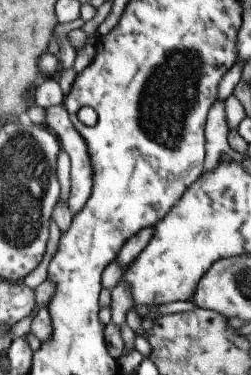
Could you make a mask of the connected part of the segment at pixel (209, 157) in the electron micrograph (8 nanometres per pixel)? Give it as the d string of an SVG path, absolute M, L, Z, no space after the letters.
M215 101L207 113L204 126L205 144L202 171L215 169L215 165L219 165L219 159L222 159L229 152L227 143L229 131L227 123L225 123L223 101Z

